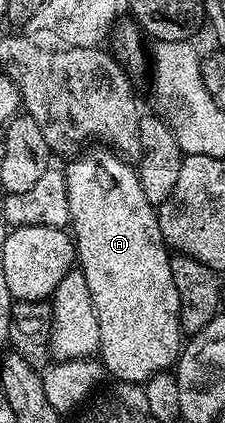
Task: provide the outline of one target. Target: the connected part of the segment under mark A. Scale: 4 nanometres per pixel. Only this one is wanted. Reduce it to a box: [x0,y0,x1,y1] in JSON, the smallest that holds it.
[64,148,182,384]

